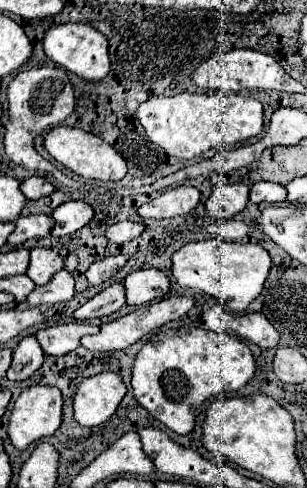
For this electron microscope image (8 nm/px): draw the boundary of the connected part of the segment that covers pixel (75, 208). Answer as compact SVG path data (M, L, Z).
M70 200L70 202L64 202L62 206L58 206L54 212L52 212L56 224L60 226L60 232L62 234L74 234L76 230L80 230L82 226L86 226L92 216L94 216L94 210L90 204L82 202L82 200Z

